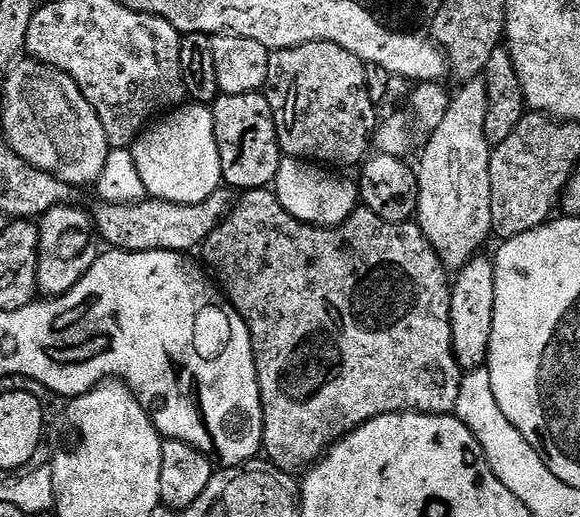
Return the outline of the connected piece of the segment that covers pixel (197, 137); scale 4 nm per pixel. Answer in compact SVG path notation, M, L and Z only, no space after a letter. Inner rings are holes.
M188 102L156 118L135 140L130 153L152 199L203 203L214 191L220 190L223 183L221 153L215 136L215 113L210 106L201 103Z

